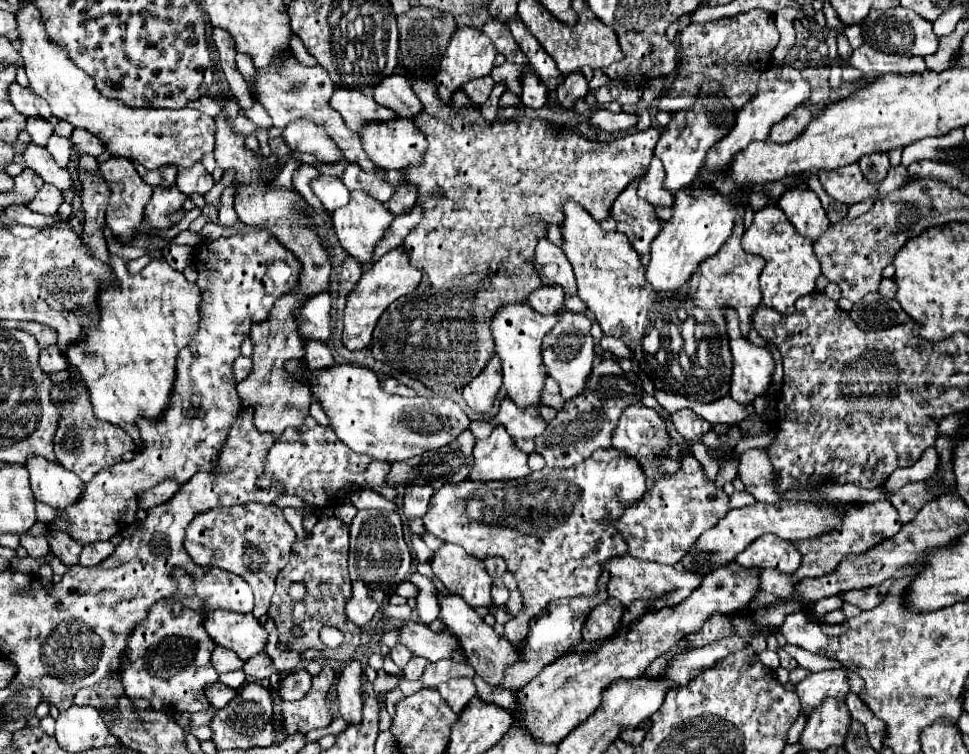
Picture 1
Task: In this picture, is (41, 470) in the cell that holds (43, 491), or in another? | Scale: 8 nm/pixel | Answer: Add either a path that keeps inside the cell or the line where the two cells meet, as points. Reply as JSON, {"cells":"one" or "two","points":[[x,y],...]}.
{"cells":"one","points":[[45,481]]}

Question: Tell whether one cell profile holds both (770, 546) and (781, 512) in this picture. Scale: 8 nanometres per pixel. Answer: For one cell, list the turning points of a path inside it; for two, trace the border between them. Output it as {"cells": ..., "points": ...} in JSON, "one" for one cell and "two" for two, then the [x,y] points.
{"cells":"two","points":[[735,560],[758,537],[770,533],[773,533],[773,536],[781,537],[781,540],[794,542]]}

